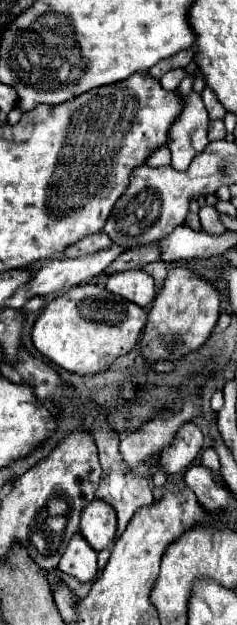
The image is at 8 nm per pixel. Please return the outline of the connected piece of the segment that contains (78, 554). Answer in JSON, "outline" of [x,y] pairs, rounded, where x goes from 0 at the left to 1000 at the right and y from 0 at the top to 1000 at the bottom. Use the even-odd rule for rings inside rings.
{"outline":[[[316,856],[291,866],[241,910],[274,920],[316,923],[333,933],[376,933],[409,923],[409,882],[384,878],[350,859]]]}

